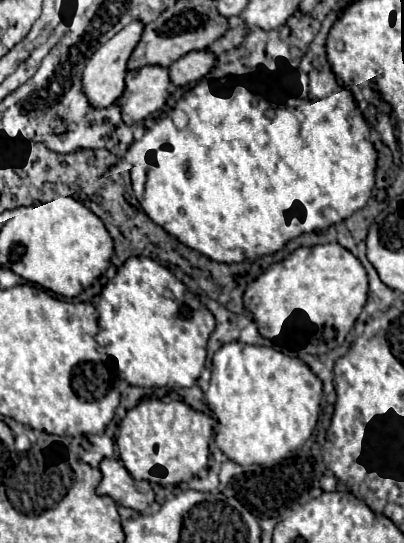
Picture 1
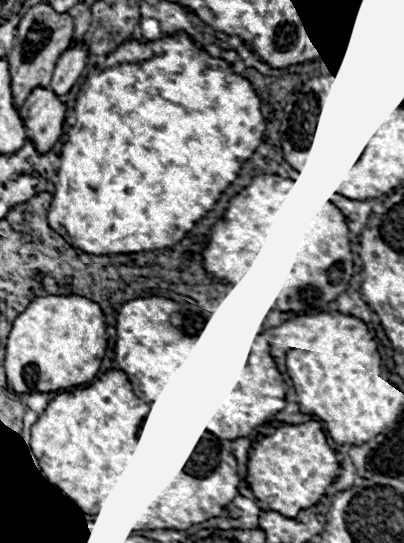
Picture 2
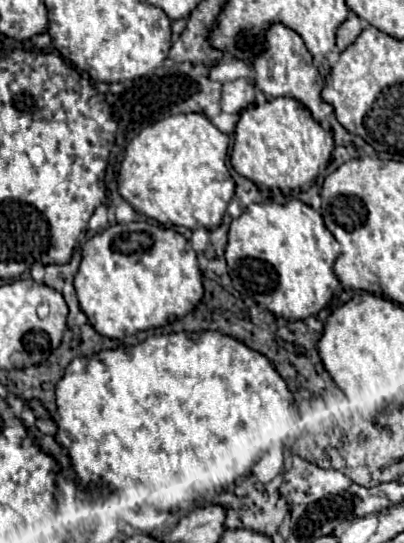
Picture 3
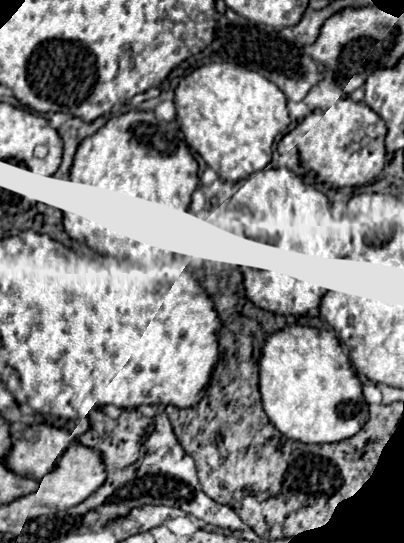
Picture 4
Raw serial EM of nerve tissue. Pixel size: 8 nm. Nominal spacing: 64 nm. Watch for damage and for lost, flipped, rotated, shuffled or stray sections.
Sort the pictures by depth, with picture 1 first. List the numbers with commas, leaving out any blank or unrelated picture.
1, 2, 4, 3

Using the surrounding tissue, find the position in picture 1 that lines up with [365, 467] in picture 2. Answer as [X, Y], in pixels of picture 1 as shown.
[228, 486]

